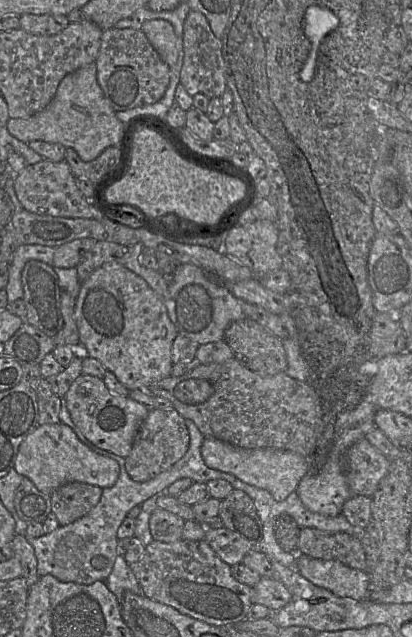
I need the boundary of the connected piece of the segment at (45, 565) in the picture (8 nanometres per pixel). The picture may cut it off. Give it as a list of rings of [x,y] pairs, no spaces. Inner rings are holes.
[[[186,419],[185,424],[190,436],[189,448],[185,455],[168,470],[145,482],[136,482],[130,478],[124,466],[125,458],[101,448],[98,451],[93,450],[118,462],[119,478],[112,487],[103,488],[98,504],[82,518],[68,525],[59,526],[53,532],[40,537],[25,536],[34,548],[39,576],[52,575],[62,582],[82,585],[103,581],[107,588],[117,596],[119,602],[125,592],[142,594],[137,578],[126,560],[120,555],[120,540],[117,536],[118,529],[129,511],[135,506],[140,506],[150,497],[165,493],[167,488],[178,479],[190,478],[194,482],[206,483],[206,480],[203,480],[205,477],[223,477],[219,470],[209,468],[202,458],[201,446],[206,437],[193,421]]]

